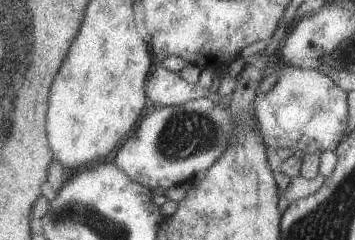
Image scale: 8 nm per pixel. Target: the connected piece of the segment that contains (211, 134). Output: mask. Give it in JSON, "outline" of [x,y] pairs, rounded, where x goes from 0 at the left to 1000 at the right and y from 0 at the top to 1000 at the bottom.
{"outline":[[[544,413],[541,421],[527,421],[513,438],[470,438],[462,446],[442,442],[437,467],[428,475],[417,475],[408,492],[394,500],[394,517],[389,517],[389,542],[383,542],[383,558],[372,567],[363,583],[349,592],[346,608],[338,608],[338,625],[327,633],[327,658],[321,658],[321,679],[330,700],[338,708],[349,708],[355,725],[361,725],[361,742],[372,742],[377,758],[394,758],[394,767],[406,767],[406,775],[417,775],[417,783],[439,783],[451,775],[451,783],[473,788],[482,775],[499,775],[501,767],[518,767],[524,758],[544,758],[555,738],[566,733],[566,725],[577,721],[603,675],[611,675],[611,663],[631,638],[631,625],[639,617],[651,571],[662,554],[662,513],[651,500],[651,471],[637,450],[620,450],[614,433],[600,433],[592,413]]]}

